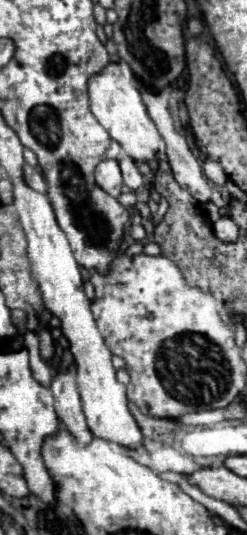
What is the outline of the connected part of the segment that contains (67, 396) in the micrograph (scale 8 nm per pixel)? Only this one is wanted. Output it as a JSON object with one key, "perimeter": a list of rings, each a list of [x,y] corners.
{"perimeter":[[[64,370],[56,374],[50,390],[56,400],[56,414],[62,428],[66,428],[74,438],[78,438],[78,444],[88,444],[92,434],[86,426],[86,418],[82,412],[78,388],[74,382],[74,370]]]}

